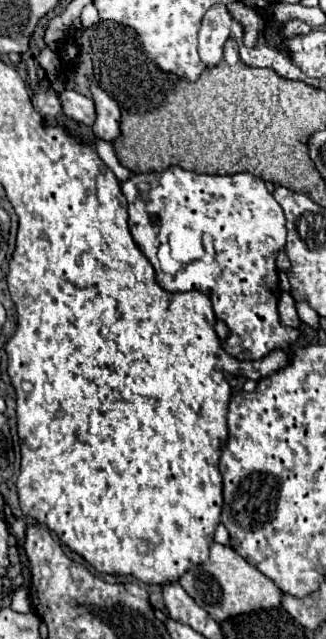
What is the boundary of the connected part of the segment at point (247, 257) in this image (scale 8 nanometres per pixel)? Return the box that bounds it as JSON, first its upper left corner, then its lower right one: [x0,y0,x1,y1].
[121,167,299,361]

